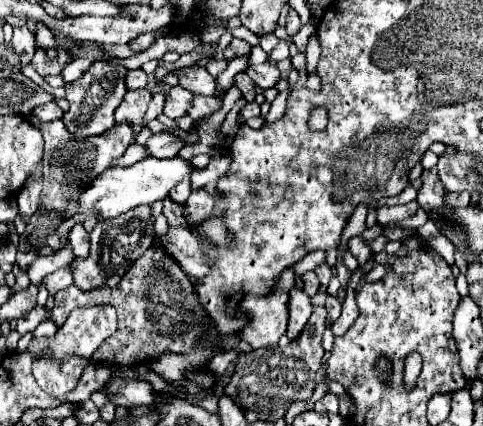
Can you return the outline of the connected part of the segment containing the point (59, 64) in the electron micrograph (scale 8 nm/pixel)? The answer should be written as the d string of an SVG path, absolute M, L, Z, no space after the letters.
M60 49L58 55L56 55L56 59L48 59L46 55L44 55L44 57L34 55L32 67L34 67L42 77L50 77L50 75L60 75L60 71L64 69L64 65L66 65L68 61L72 61L72 57L70 57L64 49Z

